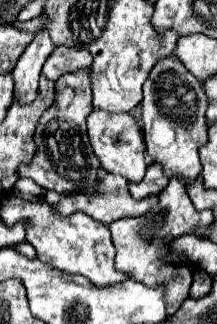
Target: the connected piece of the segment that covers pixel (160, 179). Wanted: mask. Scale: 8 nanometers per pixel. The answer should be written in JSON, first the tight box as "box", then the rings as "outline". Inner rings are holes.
{"box":[128,162,168,198],"outline":[[[152,162],[146,170],[146,176],[138,184],[128,184],[128,190],[134,198],[144,198],[150,194],[160,194],[162,188],[168,184],[168,176],[164,174],[164,168],[158,162]]]}

